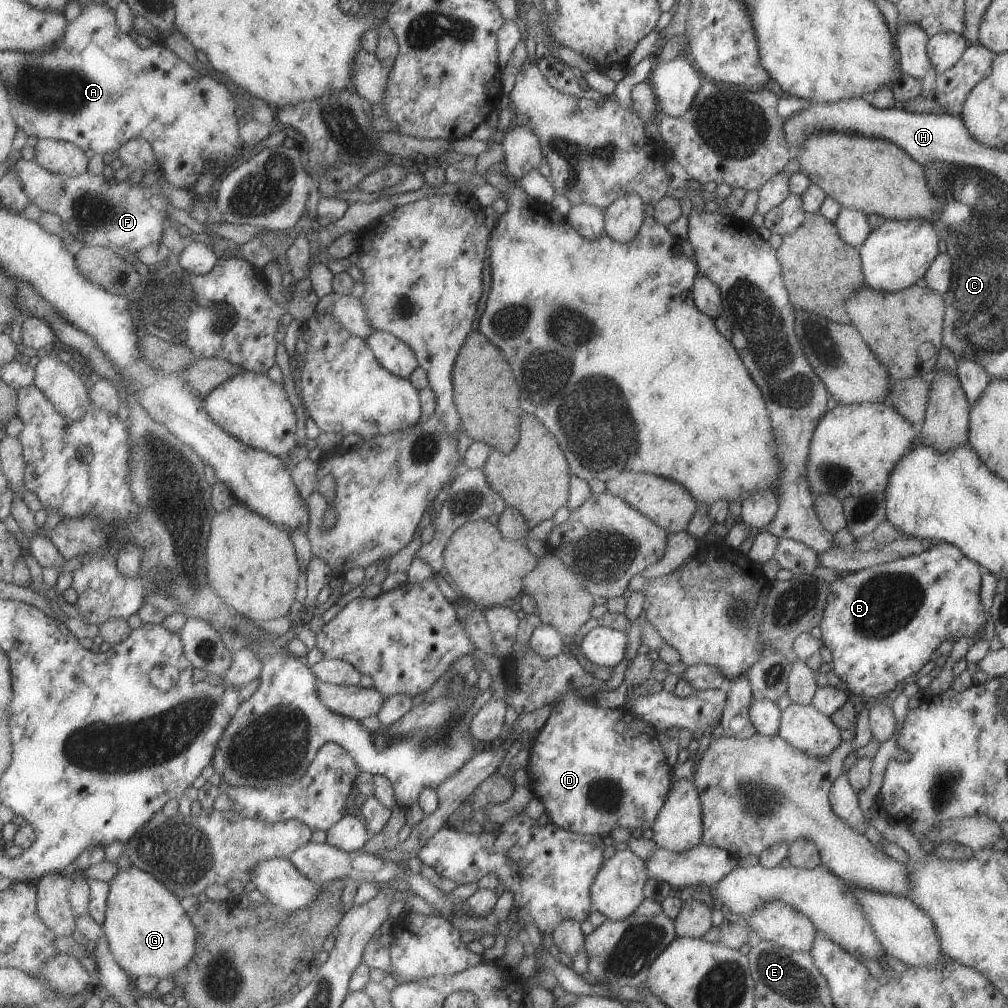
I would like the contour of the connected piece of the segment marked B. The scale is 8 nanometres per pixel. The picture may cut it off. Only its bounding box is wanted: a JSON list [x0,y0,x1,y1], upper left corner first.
[818,541,987,701]

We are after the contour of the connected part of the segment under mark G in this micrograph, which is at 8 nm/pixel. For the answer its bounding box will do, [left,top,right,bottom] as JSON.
[104,866,198,979]

